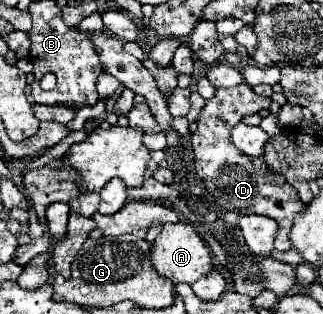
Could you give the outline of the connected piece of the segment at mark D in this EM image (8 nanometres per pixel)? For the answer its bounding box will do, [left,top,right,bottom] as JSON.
[191,84,305,252]

